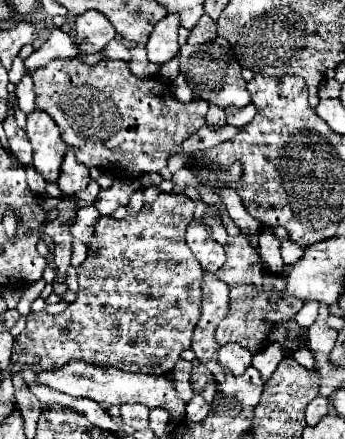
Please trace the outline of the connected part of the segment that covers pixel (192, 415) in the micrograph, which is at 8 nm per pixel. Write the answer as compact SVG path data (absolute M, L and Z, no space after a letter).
M193 395L193 399L187 403L187 413L185 417L189 421L201 421L203 417L207 417L211 405L201 397L201 395Z

